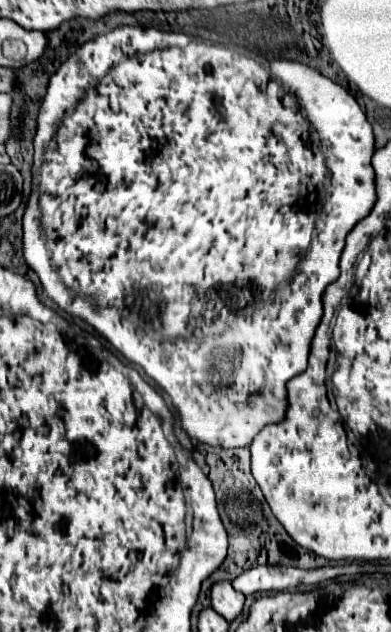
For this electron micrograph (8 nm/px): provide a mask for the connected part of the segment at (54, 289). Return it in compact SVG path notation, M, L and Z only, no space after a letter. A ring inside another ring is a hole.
M122 25L108 35L100 35L94 41L84 43L52 75L46 97L42 101L40 115L37 117L33 146L33 175L36 175L40 168L40 207L38 207L38 193L32 193L24 213L24 259L38 273L48 297L54 299L66 313L80 317L88 325L92 325L130 363L140 365L146 371L146 375L154 379L156 385L170 397L182 421L184 431L192 439L198 439L200 443L212 447L230 447L230 449L248 447L266 423L282 421L288 405L286 381L298 375L300 371L304 371L308 365L310 341L322 317L322 293L326 285L336 281L340 275L338 261L344 249L344 239L348 231L360 219L364 219L374 207L374 169L370 165L374 153L374 133L356 99L350 93L346 93L340 85L336 85L334 81L318 73L316 69L310 69L308 65L296 61L286 59L270 61L258 52L248 51L248 49L242 49L240 55L238 51L233 51L232 47L228 48L227 44L213 44L183 32ZM318 131L322 135L322 149L326 153L314 145L316 139L320 137ZM324 181L328 181L328 197L322 205L322 211L316 211L314 209L316 191L318 187L324 185ZM42 227L48 237L52 259L46 247L46 237L42 235ZM154 227L158 227L160 233L150 233L150 229ZM136 287L152 287L152 291L142 293ZM154 295L158 295L158 305L152 303ZM126 301L130 309L134 307L136 311L142 311L146 315L150 313L150 324L139 313L135 317L126 317L125 311L123 311L122 321L121 312L116 307L120 309L126 307ZM202 319L214 319L214 327L212 323L208 323L208 327L204 329Z

